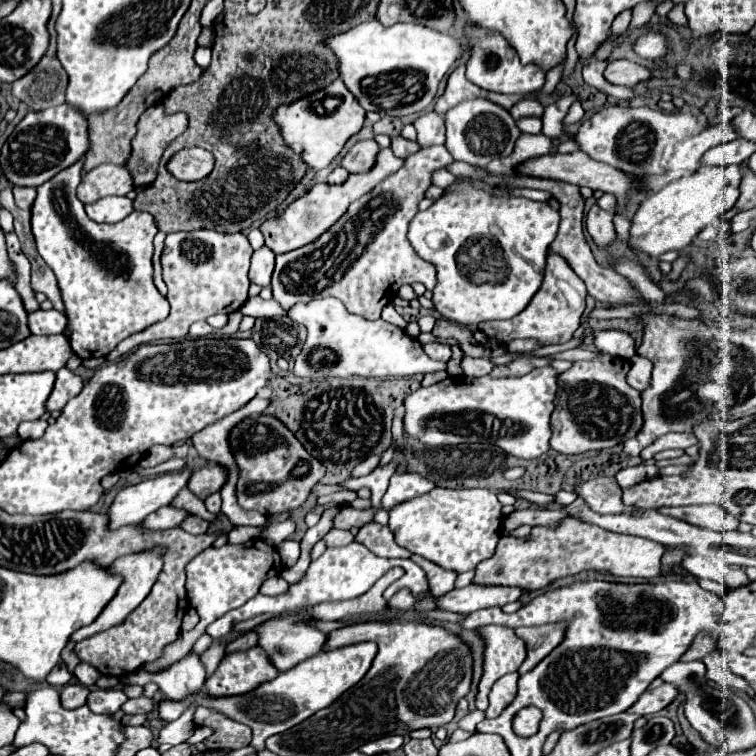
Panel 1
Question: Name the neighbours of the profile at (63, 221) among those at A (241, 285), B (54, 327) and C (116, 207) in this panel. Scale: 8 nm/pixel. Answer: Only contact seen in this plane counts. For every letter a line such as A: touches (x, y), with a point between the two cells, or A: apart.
A: touches (145, 327)
B: touches (66, 317)
C: touches (104, 222)

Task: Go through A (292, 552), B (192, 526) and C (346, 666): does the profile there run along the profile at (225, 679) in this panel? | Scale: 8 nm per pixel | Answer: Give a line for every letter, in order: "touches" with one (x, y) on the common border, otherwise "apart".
A: apart
B: apart
C: touches (254, 688)

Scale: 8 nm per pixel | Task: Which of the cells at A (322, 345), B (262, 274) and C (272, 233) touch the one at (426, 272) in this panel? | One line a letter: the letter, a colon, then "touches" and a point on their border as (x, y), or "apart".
A: touches (341, 302)
B: touches (273, 270)
C: touches (343, 213)

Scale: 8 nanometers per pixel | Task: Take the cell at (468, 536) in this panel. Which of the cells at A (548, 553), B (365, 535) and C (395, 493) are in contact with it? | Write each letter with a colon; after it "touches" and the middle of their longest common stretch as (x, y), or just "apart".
A: touches (491, 555)
B: touches (396, 541)
C: touches (412, 498)

